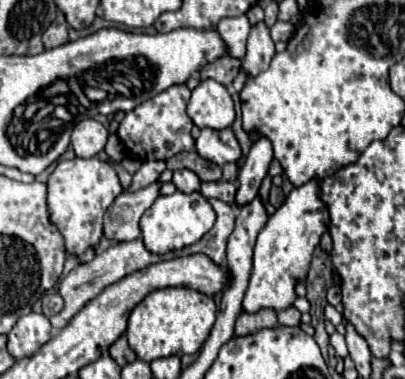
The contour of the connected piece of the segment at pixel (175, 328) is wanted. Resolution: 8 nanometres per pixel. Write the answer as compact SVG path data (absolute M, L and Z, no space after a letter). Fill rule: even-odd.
M165 287L151 291L129 315L127 339L129 347L137 353L141 361L151 363L153 359L169 355L193 355L205 343L213 323L215 323L215 301L187 287Z

